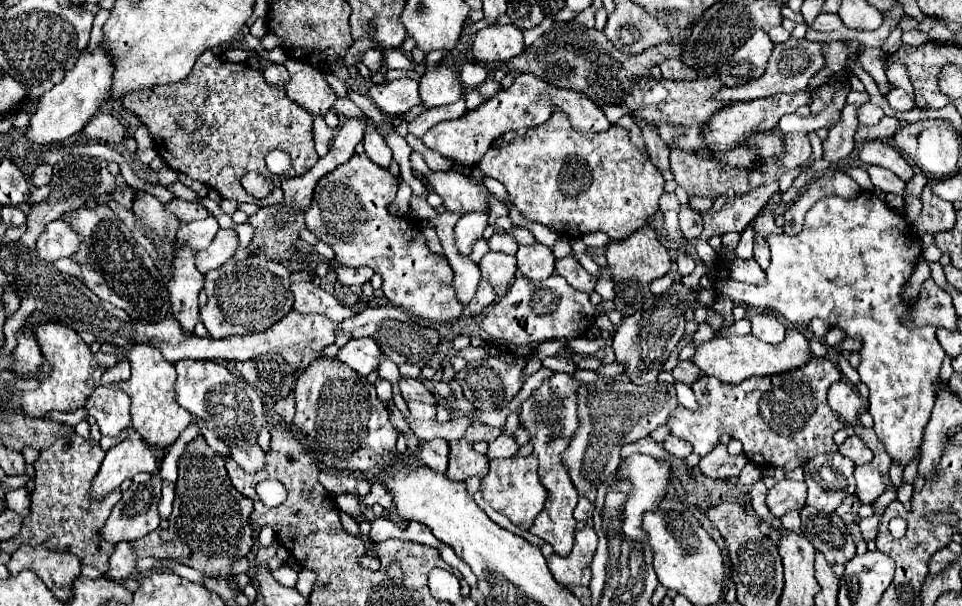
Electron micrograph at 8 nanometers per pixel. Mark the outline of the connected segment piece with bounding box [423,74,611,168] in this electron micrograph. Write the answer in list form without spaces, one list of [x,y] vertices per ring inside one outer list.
[[[519,74],[515,82],[509,88],[499,90],[493,98],[485,100],[479,108],[467,110],[461,118],[449,120],[449,122],[439,122],[433,126],[425,136],[423,144],[441,156],[453,160],[455,164],[461,164],[465,168],[477,166],[483,158],[483,154],[493,146],[493,142],[503,136],[509,130],[519,130],[519,128],[535,128],[545,124],[553,108],[561,108],[567,116],[573,128],[585,130],[585,132],[603,132],[605,128],[611,128],[611,122],[605,118],[603,110],[597,108],[587,96],[581,96],[577,92],[553,88],[551,84],[545,84],[533,74]]]

